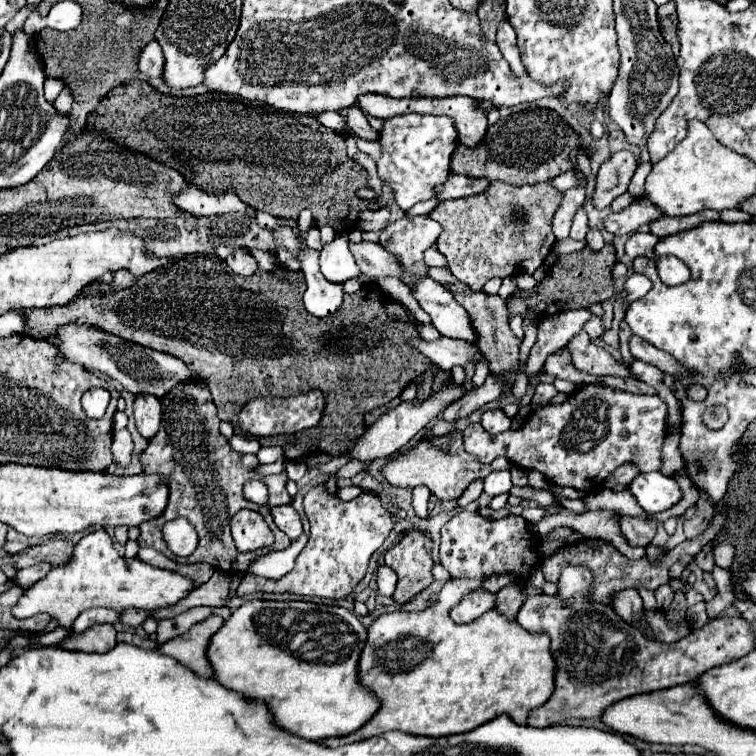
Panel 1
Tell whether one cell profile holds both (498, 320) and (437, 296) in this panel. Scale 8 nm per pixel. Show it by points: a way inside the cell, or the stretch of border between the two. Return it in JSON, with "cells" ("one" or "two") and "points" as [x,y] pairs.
{"cells":"two","points":[[428,276],[446,287],[454,296],[454,299],[467,311],[473,323],[475,334],[478,334],[476,343]]}

